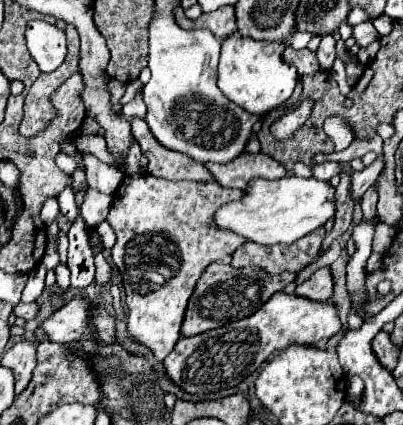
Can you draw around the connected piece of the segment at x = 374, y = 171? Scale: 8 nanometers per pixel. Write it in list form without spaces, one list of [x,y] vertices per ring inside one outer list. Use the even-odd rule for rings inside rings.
[[[380,157],[370,167],[362,169],[362,171],[350,171],[350,195],[352,195],[352,199],[356,203],[374,185],[374,181],[380,175],[380,171],[382,171],[382,159]]]

